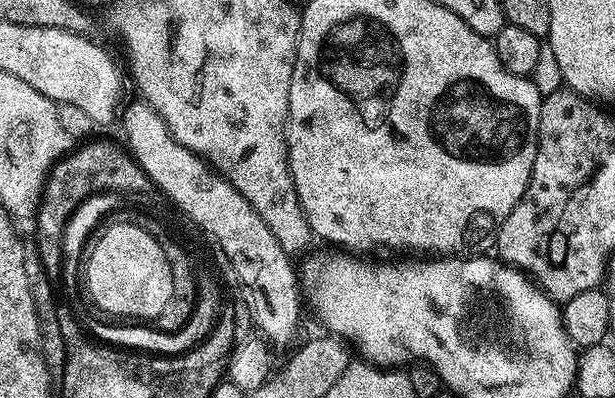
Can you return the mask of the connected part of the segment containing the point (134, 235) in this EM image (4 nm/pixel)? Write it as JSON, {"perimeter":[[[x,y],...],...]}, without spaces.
{"perimeter":[[[134,221],[131,222],[115,222],[107,231],[104,229],[94,239],[85,258],[87,290],[91,293],[90,301],[96,307],[99,305],[107,313],[104,315],[118,316],[123,320],[154,320],[159,317],[165,304],[169,304],[169,296],[173,296],[171,265],[157,240],[149,232],[143,230],[140,225]]]}

